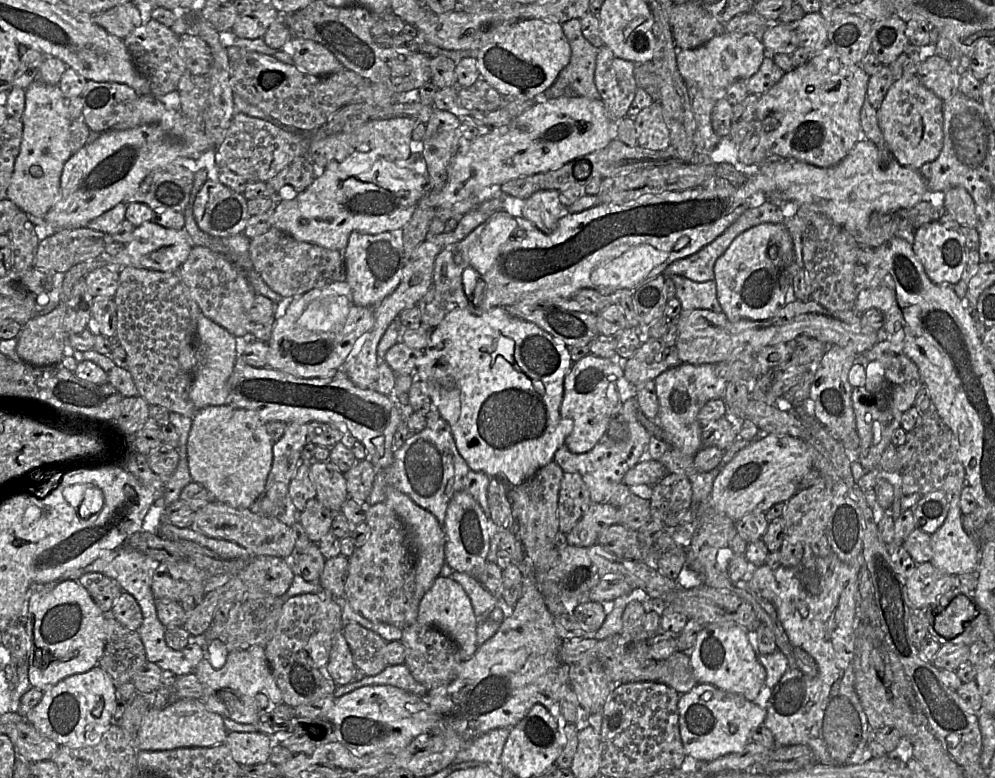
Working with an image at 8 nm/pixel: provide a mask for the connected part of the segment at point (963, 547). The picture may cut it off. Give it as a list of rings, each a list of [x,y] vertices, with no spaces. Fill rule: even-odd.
[[[960,494],[948,496],[948,501],[947,518],[931,535],[931,563],[940,571],[957,576],[977,570],[978,547],[963,527]]]

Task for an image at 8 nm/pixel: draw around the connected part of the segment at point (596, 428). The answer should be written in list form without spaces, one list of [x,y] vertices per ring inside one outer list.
[[[589,354],[574,362],[564,380],[564,396],[560,413],[574,421],[574,428],[565,445],[574,454],[587,453],[606,434],[610,421],[617,416],[624,403],[636,395],[636,387],[623,374],[623,362]]]

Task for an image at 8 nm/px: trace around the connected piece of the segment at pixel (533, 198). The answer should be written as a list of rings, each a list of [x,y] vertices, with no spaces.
[[[541,187],[522,197],[521,214],[529,217],[542,230],[552,225],[559,217],[562,205],[555,190]]]

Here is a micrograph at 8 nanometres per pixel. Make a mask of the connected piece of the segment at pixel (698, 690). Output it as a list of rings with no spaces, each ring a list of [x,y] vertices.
[[[697,684],[678,701],[680,735],[686,756],[709,762],[739,752],[752,741],[753,732],[764,725],[766,710],[742,695],[723,691],[711,684]]]

